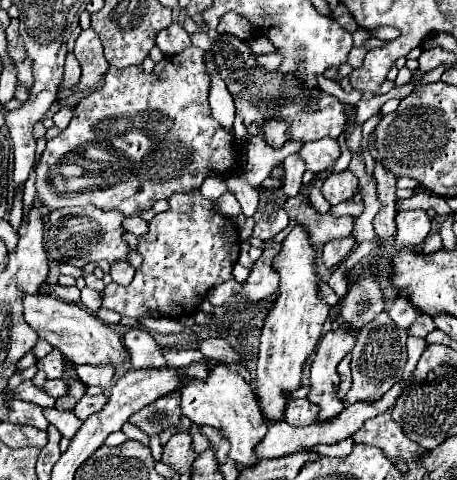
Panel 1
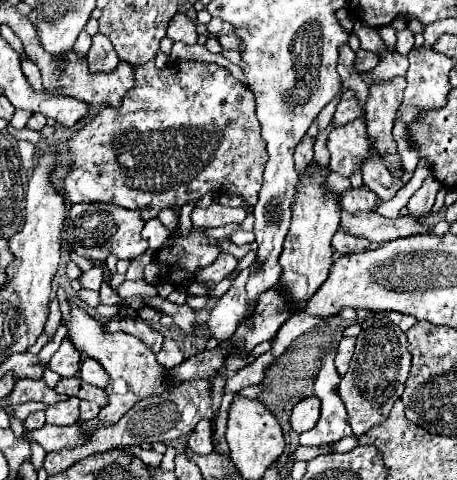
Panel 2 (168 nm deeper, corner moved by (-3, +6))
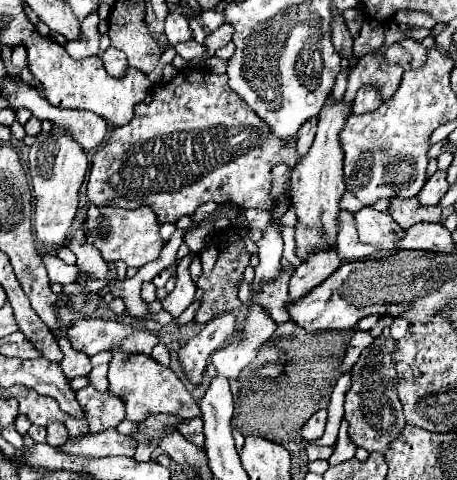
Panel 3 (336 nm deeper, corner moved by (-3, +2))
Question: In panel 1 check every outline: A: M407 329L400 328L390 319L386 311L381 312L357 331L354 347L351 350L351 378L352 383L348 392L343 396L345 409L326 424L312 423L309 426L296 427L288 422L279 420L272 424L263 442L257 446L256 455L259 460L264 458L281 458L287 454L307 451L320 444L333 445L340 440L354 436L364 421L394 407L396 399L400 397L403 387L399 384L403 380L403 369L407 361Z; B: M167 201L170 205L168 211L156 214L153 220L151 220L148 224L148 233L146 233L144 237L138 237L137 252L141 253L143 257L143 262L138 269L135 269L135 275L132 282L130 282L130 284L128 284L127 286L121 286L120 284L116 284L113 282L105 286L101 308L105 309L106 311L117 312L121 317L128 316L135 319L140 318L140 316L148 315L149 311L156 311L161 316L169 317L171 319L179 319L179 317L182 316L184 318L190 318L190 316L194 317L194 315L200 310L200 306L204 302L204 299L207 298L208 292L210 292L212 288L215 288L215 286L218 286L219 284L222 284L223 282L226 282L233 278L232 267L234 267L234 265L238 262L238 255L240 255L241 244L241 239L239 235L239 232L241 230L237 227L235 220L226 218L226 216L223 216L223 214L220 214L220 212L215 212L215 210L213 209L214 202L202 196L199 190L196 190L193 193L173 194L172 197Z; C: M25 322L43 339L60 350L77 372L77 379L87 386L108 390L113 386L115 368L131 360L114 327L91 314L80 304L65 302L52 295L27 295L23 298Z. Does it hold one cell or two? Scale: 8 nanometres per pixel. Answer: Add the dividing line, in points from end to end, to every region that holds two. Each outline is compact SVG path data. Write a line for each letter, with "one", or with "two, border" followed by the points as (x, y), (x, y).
A: two, border (398, 384), (393, 385), (382, 397), (374, 402), (366, 403), (359, 401), (345, 407)
B: one
C: two, border (73, 366), (77, 364), (109, 364), (114, 369)

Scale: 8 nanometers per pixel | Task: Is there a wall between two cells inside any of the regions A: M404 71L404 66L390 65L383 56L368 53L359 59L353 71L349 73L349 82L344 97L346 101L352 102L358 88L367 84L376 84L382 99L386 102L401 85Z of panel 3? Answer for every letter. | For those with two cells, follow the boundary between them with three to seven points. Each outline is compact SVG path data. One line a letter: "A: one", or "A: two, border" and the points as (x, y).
A: one

